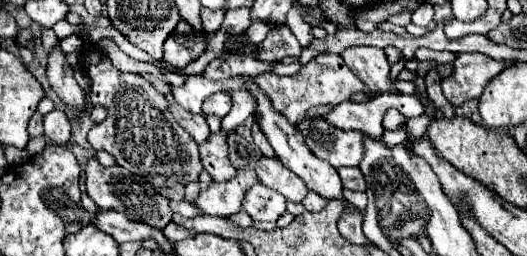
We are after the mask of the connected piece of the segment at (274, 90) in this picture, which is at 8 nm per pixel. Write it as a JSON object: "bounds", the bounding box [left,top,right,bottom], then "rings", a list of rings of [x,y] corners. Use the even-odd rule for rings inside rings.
{"bounds":[254,53,374,125],"rings":[[[320,53],[310,63],[306,63],[302,67],[302,71],[296,73],[296,75],[280,77],[280,75],[270,73],[270,75],[256,75],[254,81],[266,91],[266,95],[274,101],[274,107],[280,113],[284,113],[292,125],[302,123],[304,117],[306,117],[306,113],[312,107],[328,105],[328,103],[330,105],[338,105],[338,103],[350,99],[352,93],[364,91],[370,97],[374,97],[374,93],[370,93],[366,89],[366,85],[362,85],[362,81],[358,81],[358,77],[354,77],[354,73],[348,69],[348,65],[342,61],[342,57],[334,55],[334,53]]]}

